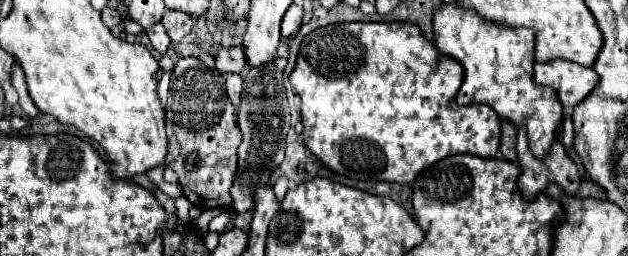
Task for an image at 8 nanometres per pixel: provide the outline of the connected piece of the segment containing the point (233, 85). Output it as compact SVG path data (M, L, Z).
M225 74L227 96L235 106L239 106L239 102L241 102L241 84L243 84L243 80L239 74Z

